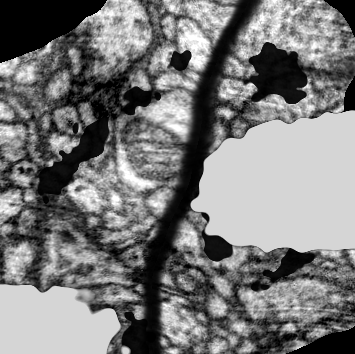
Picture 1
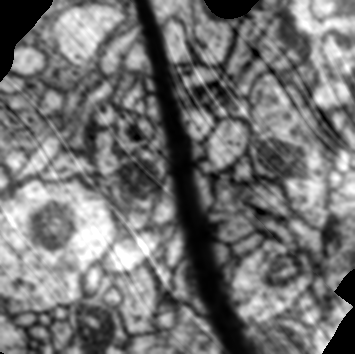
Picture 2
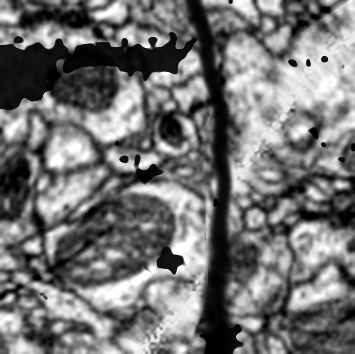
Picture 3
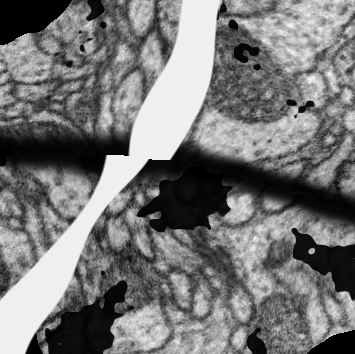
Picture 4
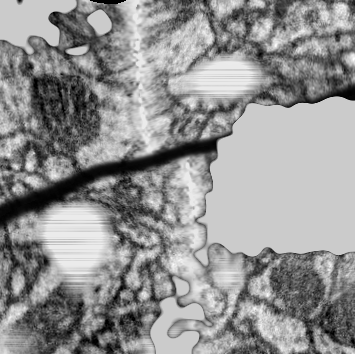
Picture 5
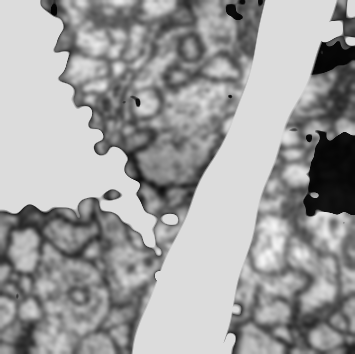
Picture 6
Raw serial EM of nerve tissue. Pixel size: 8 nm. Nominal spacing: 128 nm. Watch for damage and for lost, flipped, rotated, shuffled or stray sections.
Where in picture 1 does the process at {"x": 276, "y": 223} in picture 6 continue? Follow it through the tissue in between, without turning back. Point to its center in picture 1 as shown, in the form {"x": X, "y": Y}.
{"x": 286, "y": 108}

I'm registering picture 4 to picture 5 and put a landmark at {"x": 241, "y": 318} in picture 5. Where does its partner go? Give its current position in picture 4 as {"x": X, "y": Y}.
{"x": 35, "y": 250}

